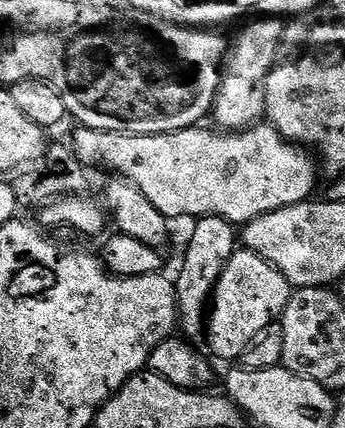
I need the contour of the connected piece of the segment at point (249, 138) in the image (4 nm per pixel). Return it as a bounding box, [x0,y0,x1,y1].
[71,123,318,227]

